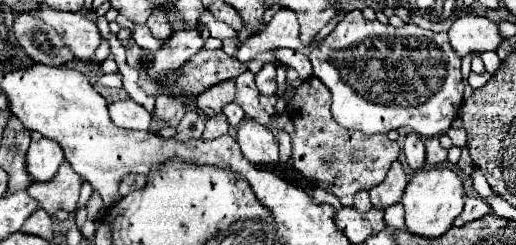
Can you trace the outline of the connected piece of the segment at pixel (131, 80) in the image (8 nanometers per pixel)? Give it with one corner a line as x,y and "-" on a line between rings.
122,61
122,65
118,65
118,73
122,75
122,85
124,85
124,91
130,95
130,99
138,101
138,103
144,103
144,107
152,113
154,111
154,97
146,95
140,87
138,87
138,79
140,79
140,73
132,67
128,67
126,61

